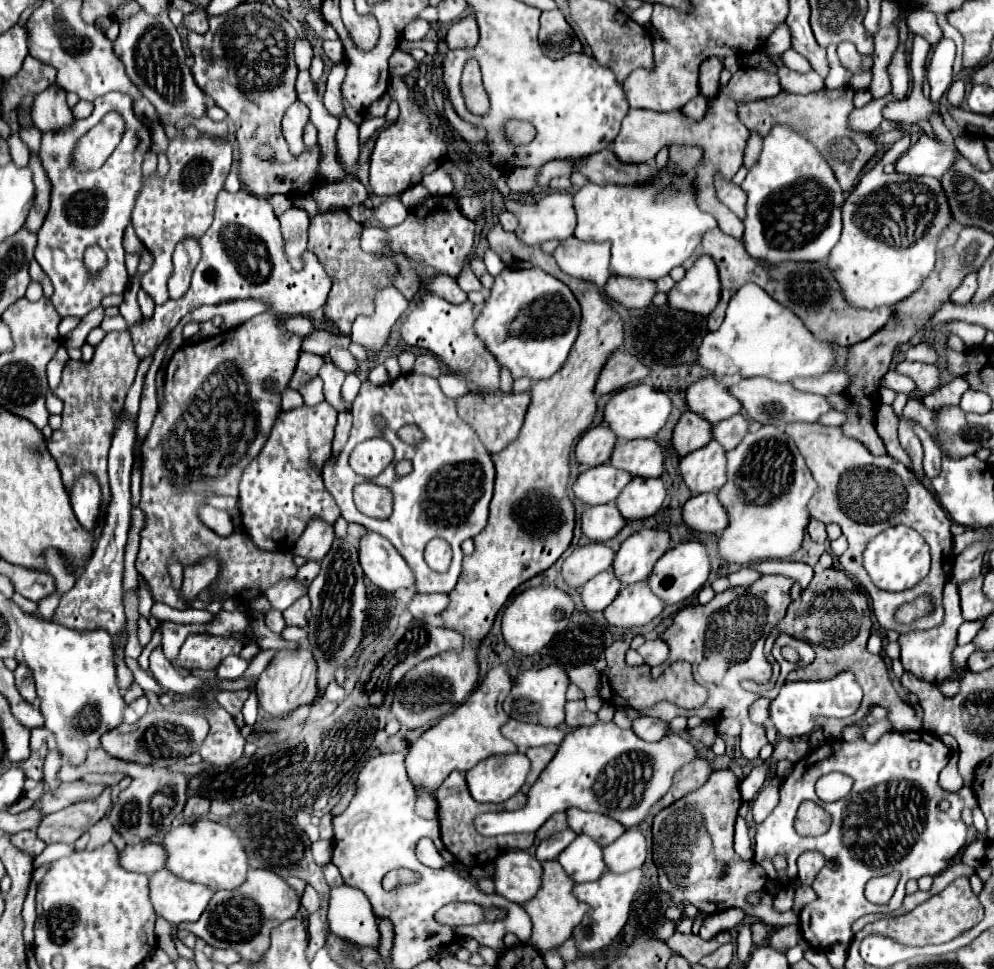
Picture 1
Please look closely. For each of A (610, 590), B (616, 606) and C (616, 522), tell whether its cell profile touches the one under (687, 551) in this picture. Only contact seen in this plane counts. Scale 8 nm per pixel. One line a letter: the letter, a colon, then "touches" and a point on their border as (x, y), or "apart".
A: apart
B: touches (656, 594)
C: apart

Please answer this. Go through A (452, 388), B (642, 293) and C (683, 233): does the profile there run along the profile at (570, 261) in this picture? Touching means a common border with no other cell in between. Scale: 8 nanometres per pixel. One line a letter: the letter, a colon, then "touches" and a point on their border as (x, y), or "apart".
A: apart
B: touches (607, 281)
C: touches (599, 241)

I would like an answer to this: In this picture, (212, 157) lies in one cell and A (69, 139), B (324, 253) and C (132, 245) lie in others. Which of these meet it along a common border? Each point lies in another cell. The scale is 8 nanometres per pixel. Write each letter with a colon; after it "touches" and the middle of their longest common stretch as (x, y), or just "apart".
A: touches (135, 199)
B: apart
C: touches (137, 236)

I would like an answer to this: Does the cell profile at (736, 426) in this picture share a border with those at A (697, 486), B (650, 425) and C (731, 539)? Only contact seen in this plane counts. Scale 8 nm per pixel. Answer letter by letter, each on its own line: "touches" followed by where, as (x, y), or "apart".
A: touches (719, 444)
B: apart
C: touches (740, 442)

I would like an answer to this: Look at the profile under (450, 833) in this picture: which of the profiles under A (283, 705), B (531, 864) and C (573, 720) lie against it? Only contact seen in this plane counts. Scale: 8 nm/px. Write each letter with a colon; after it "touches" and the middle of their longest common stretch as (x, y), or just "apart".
A: apart
B: touches (508, 850)
C: apart

